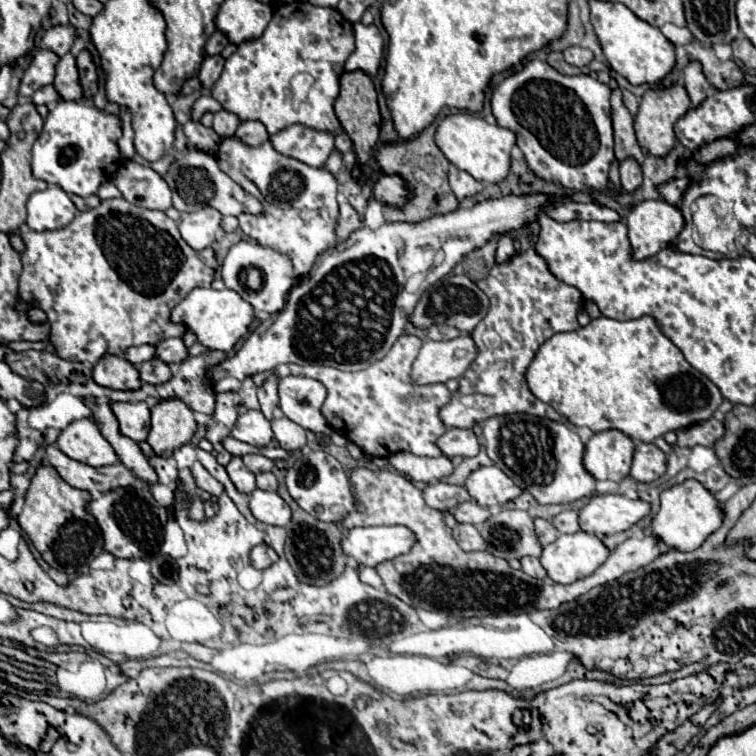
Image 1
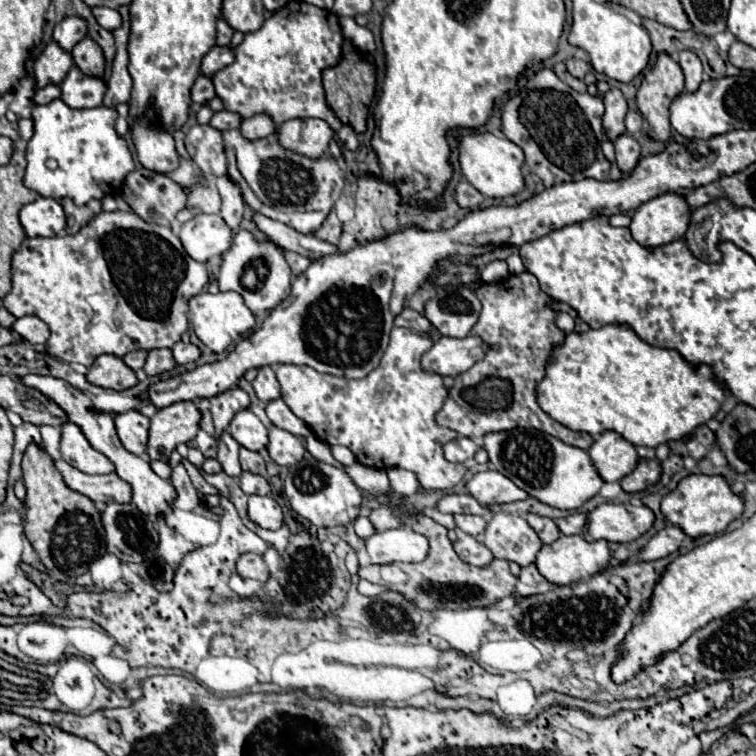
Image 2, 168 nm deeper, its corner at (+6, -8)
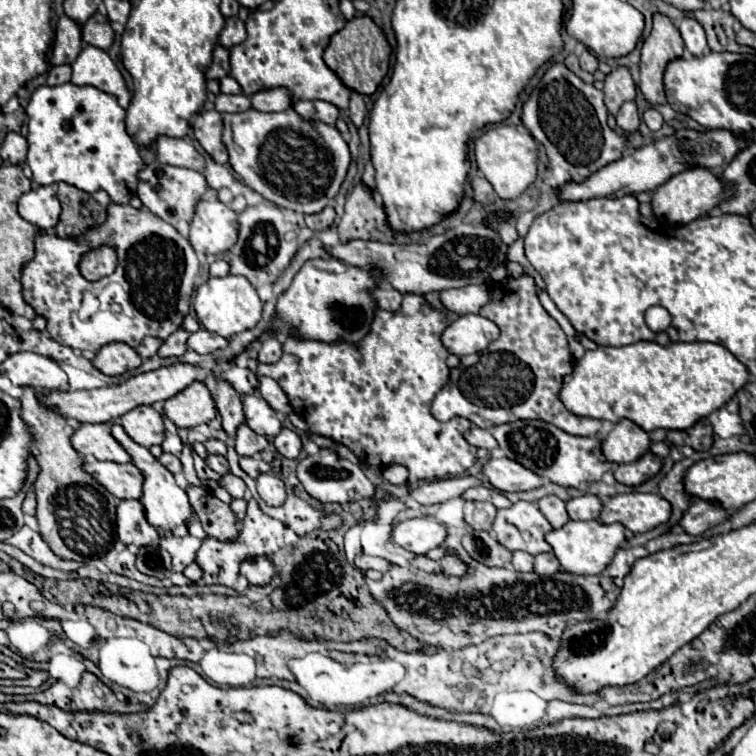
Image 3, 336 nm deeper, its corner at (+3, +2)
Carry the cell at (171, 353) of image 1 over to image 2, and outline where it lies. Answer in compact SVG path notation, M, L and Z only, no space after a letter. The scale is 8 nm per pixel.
M177 342L173 348L173 358L175 358L175 362L179 364L179 366L183 366L183 364L193 364L195 360L199 360L199 356L201 356L201 350L195 346L195 344L185 344L185 342Z

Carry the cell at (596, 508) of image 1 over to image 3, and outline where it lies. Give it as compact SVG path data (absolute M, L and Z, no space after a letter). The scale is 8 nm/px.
M618 494L602 504L600 522L620 522L626 530L638 534L664 524L670 518L670 504L656 494Z

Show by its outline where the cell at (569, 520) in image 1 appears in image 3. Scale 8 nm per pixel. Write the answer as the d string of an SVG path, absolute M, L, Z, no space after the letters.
M580 496L566 504L570 520L594 520L600 514L600 500L596 496Z

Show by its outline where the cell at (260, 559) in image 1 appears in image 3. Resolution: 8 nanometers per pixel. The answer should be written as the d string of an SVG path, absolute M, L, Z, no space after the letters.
M246 558L240 564L240 574L246 576L250 584L264 586L274 576L274 564L268 558Z

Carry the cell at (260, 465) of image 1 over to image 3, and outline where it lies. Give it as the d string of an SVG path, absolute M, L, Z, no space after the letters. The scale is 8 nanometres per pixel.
M242 424L238 428L238 436L236 436L236 452L240 456L256 456L260 454L264 448L268 446L268 440L260 434L256 434L254 430L250 430L246 424Z

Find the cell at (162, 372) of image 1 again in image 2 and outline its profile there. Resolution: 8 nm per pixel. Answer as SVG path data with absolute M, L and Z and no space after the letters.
M155 348L149 352L149 358L145 362L145 372L149 376L155 376L155 374L163 374L163 372L169 372L171 368L175 368L175 360L173 360L173 352L169 348Z

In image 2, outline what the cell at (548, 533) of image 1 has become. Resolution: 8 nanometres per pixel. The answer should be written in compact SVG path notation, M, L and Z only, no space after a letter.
M527 514L527 522L539 534L539 538L543 540L543 544L551 544L551 542L555 542L561 536L561 530L557 528L557 524L551 518L547 518L547 516Z

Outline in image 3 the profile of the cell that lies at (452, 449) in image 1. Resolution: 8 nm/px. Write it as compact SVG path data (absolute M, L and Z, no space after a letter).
M470 426L470 430L464 432L464 440L470 442L472 446L476 446L476 448L486 448L486 450L492 450L492 448L498 446L494 436L488 430L482 430L478 426Z

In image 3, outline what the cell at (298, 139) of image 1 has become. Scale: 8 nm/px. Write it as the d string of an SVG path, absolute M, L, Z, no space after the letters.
M322 100L294 102L294 110L308 122L324 122L324 124L330 124L330 126L336 122L336 118L340 114L340 110L334 104L322 102Z

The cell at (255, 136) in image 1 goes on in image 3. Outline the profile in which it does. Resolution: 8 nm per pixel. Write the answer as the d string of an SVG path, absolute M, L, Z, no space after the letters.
M286 88L258 92L250 100L252 100L252 108L260 110L260 112L284 112L292 104L290 94L288 94Z

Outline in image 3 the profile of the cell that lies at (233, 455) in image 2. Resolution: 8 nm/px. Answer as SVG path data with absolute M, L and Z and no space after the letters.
M218 382L218 398L216 398L218 412L222 416L224 432L234 440L238 426L244 422L242 414L242 398L234 392L234 388L226 382Z

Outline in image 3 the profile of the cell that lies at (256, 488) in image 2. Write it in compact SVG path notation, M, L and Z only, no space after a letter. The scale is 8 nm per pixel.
M240 458L240 468L250 476L250 478L258 478L264 472L270 472L270 464L264 462L262 458Z

